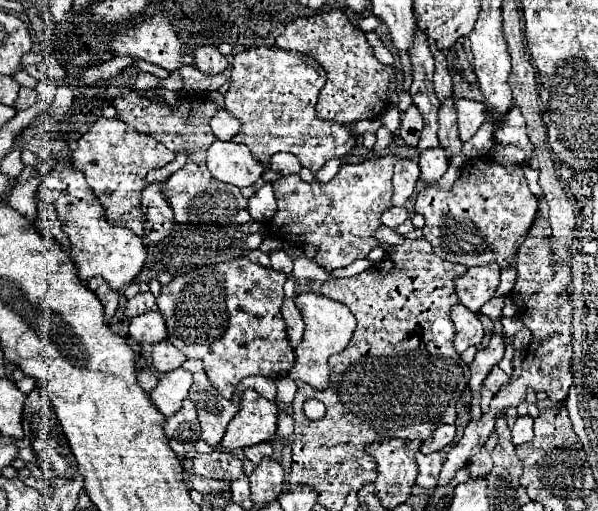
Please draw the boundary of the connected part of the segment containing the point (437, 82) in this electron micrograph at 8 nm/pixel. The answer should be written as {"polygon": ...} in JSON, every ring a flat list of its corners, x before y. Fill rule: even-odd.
{"polygon":[[428,40,428,46,430,46,430,52,432,52,432,58,436,62,436,72,434,72,434,88,436,88,436,96,440,100,446,100,452,96,452,80,450,80,450,74,448,74,448,68,446,68,446,58,444,54,436,48,436,42]]}

